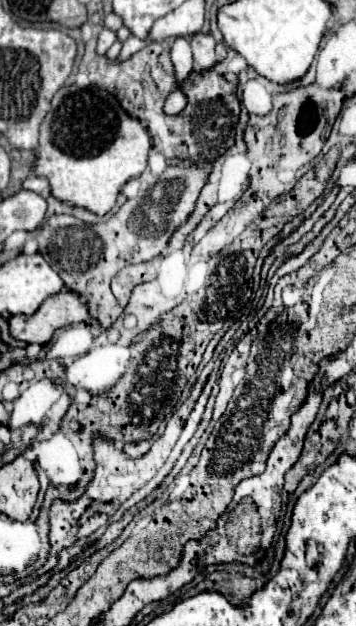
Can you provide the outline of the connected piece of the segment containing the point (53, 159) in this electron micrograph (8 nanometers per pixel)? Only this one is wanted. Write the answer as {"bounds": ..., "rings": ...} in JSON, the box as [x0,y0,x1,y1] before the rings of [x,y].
{"bounds":[34,84,152,216],"rings":[[[72,84],[72,86],[60,88],[60,90],[56,92],[56,96],[54,96],[54,100],[52,100],[52,110],[50,110],[50,114],[46,116],[46,120],[44,120],[42,126],[40,126],[40,148],[38,148],[36,162],[34,162],[34,174],[36,174],[36,176],[44,176],[44,178],[50,180],[52,194],[54,194],[58,200],[70,202],[70,204],[80,206],[80,208],[86,208],[86,210],[90,210],[90,212],[94,212],[94,214],[98,214],[98,216],[104,216],[104,214],[116,204],[116,198],[118,198],[118,194],[122,192],[122,186],[124,186],[130,178],[136,178],[136,176],[140,176],[140,174],[146,170],[150,148],[152,148],[152,140],[150,140],[148,130],[142,128],[142,124],[140,124],[138,120],[130,118],[130,116],[124,112],[124,110],[118,106],[116,98],[114,98],[110,92],[106,92],[104,88],[96,88],[96,86],[92,86],[92,88],[78,88],[76,84]]]}

